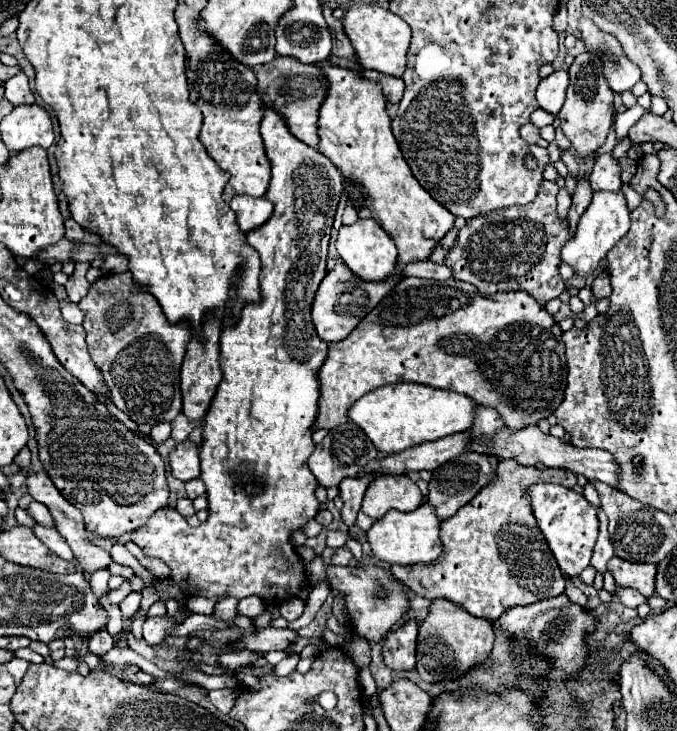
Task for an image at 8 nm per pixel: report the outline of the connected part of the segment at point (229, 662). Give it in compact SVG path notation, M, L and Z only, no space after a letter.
M243 650L243 652L227 652L227 654L221 654L217 658L217 666L221 666L223 670L235 670L239 668L241 664L247 664L255 658L259 658L261 654L257 652L249 652L249 650Z

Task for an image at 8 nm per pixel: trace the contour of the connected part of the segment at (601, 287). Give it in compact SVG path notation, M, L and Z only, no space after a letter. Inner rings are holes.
M599 274L593 282L593 298L595 300L601 300L601 298L609 298L611 296L611 282L609 282L609 276L607 274Z

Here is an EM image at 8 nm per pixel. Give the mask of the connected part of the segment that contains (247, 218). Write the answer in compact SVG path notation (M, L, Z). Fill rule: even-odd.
M235 196L229 202L231 210L237 216L237 226L243 234L259 228L269 220L273 214L273 204L267 198L253 198L253 196Z

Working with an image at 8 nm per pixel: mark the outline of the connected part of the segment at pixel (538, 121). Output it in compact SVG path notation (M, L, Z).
M537 108L533 114L531 114L531 124L535 124L537 128L543 128L543 126L547 126L547 124L553 124L553 114L547 114L545 110L541 110L541 108Z

